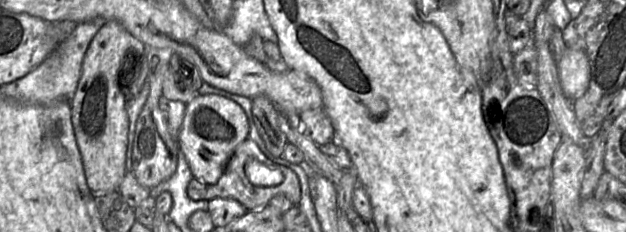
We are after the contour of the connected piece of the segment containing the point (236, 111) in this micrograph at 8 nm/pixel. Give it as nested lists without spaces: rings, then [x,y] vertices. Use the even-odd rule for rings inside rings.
[[[199,94],[186,106],[178,143],[193,177],[204,183],[215,184],[223,175],[234,150],[248,138],[248,134],[247,116],[238,103],[216,94]]]

